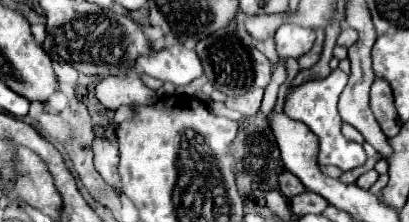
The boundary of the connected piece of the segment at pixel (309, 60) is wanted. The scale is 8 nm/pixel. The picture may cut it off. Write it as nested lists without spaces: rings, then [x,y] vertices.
[[[318,30],[318,38],[316,38],[314,48],[312,48],[308,54],[304,54],[304,56],[300,56],[300,58],[298,58],[300,68],[310,68],[310,66],[314,66],[314,64],[318,62],[320,52],[322,52],[322,42],[324,42],[324,30]]]

